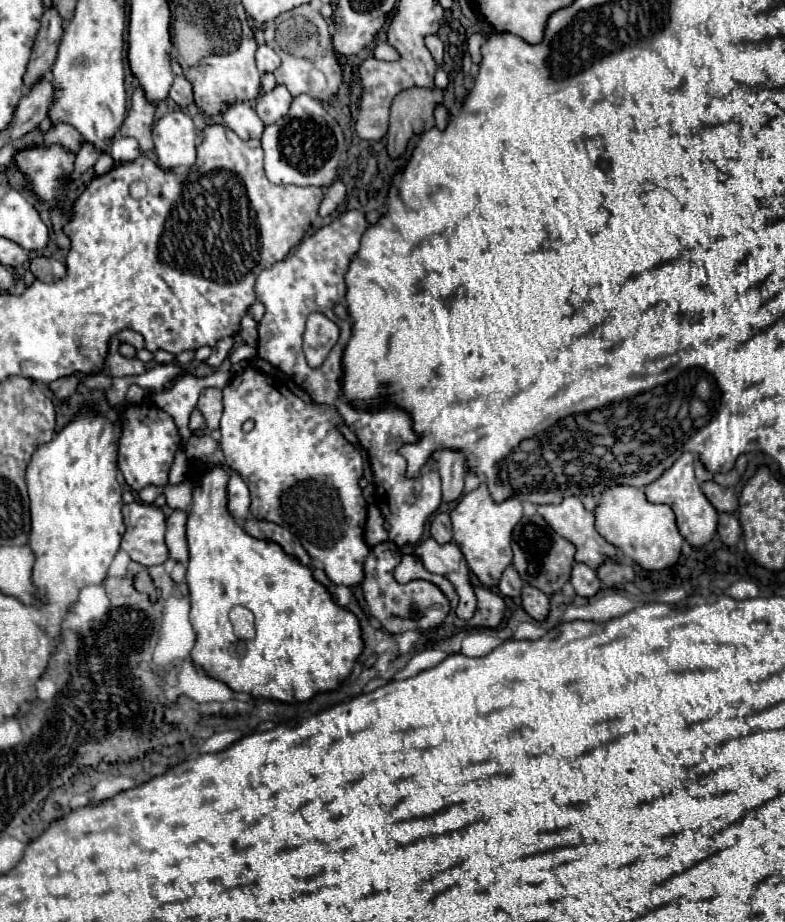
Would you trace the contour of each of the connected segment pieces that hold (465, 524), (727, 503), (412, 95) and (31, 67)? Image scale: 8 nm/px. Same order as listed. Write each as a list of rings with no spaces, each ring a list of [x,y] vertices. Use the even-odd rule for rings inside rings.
[[[480,485],[476,491],[464,495],[458,505],[452,509],[452,529],[454,543],[462,549],[470,571],[482,581],[486,587],[496,587],[504,569],[512,563],[512,529],[522,517],[522,503],[518,499],[508,499],[506,503],[494,503],[488,495],[486,485]]]
[[[714,481],[702,483],[702,491],[708,497],[708,501],[716,507],[718,513],[734,513],[738,509],[738,499],[736,499],[734,491],[726,489],[726,487],[720,487]]]
[[[412,87],[394,97],[388,129],[390,157],[402,155],[414,133],[424,133],[434,127],[432,111],[436,103],[442,103],[442,91],[438,87]]]
[[[52,5],[42,15],[42,27],[34,41],[34,49],[28,63],[28,71],[24,75],[24,83],[34,83],[42,75],[48,75],[58,55],[62,31],[64,31],[64,19],[60,17],[58,9]]]

